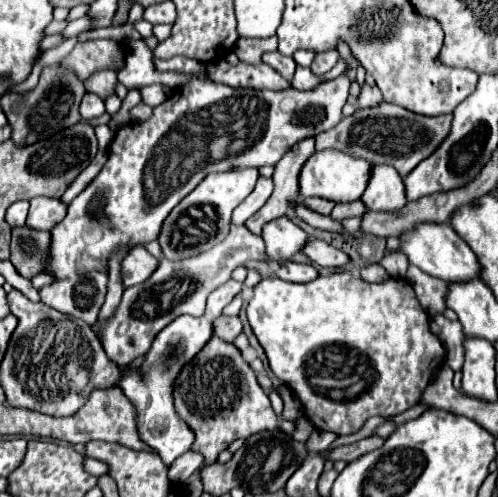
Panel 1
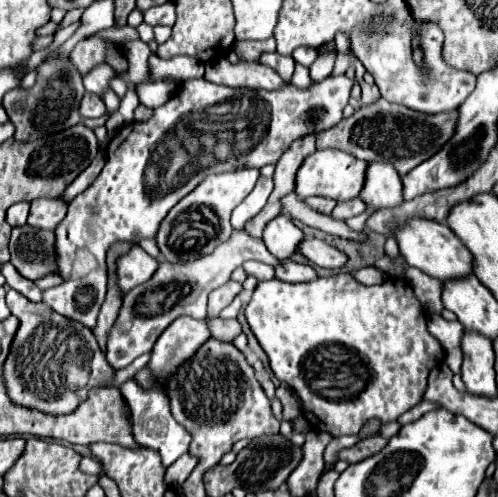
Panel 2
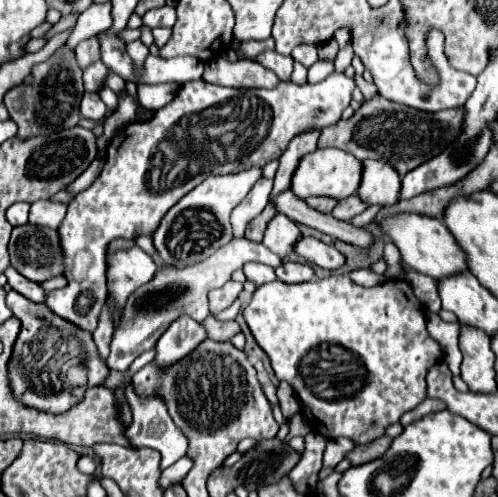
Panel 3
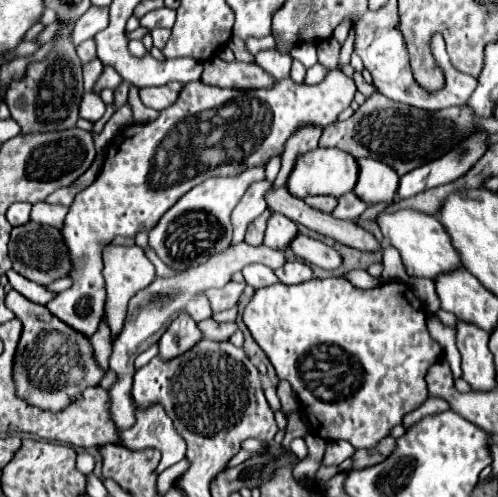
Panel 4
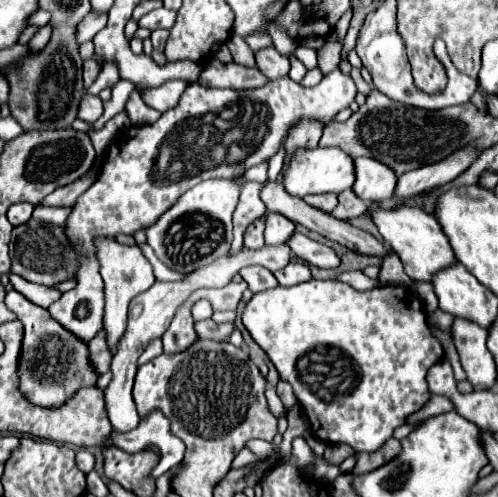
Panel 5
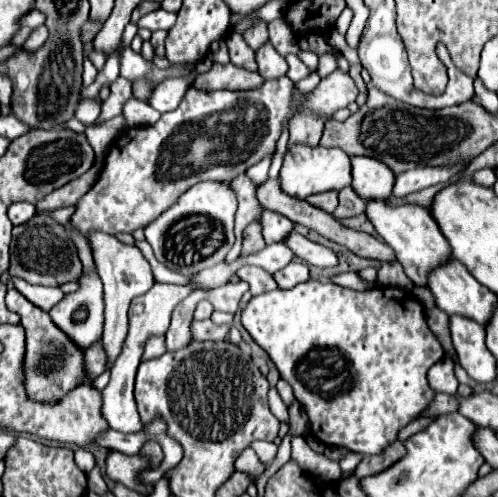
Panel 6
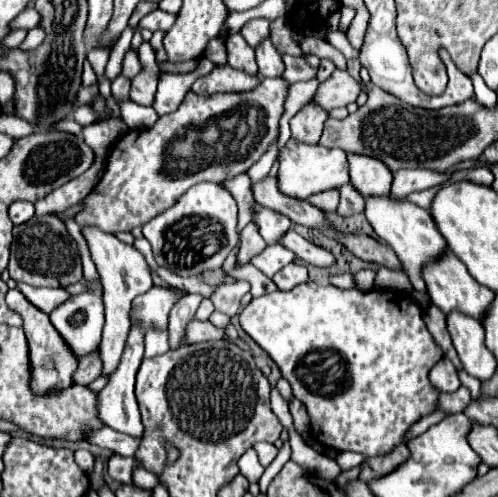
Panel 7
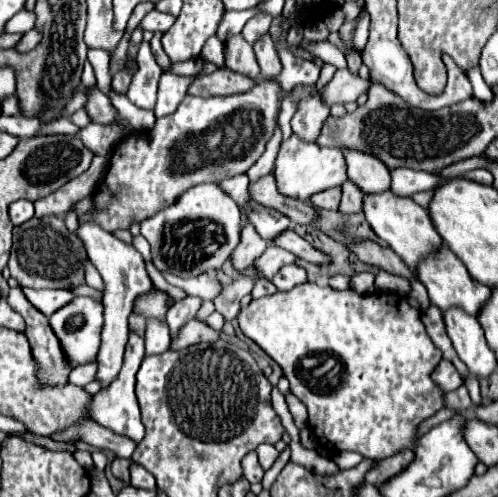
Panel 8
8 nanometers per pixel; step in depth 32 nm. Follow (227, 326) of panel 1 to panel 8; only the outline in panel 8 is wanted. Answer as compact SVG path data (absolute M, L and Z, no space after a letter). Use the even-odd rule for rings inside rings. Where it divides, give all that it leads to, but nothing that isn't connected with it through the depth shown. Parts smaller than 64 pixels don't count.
M188 320L184 324L184 328L180 328L180 334L176 338L172 338L170 350L182 350L196 342L214 342L214 340L218 340L218 336L220 336L220 332L208 328L208 324L204 324L200 320Z

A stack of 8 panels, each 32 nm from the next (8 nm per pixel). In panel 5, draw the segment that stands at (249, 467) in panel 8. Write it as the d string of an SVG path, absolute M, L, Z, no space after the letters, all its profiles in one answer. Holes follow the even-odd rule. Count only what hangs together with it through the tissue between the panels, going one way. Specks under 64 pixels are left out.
M248 448L242 449L234 458L232 468L241 468L256 463L258 458Z

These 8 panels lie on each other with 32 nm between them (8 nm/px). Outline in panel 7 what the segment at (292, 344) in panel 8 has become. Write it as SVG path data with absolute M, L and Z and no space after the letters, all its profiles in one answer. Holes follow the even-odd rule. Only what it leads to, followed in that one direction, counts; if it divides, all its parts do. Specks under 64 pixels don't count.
M304 282L304 284L298 284L296 288L288 290L288 292L282 292L282 290L276 290L272 294L266 294L266 296L260 296L260 298L252 298L252 302L240 312L240 326L242 330L278 364L282 376L290 382L292 386L292 394L294 398L298 398L306 410L308 410L308 416L310 416L310 432L312 436L326 448L336 448L338 452L344 452L344 450L352 450L352 452L360 452L362 456L386 456L390 454L396 446L400 444L406 444L406 432L410 430L410 426L414 422L418 422L422 416L428 416L432 414L436 408L438 408L438 390L430 384L428 380L428 372L432 370L432 366L442 358L442 350L440 346L432 340L424 320L422 320L422 308L416 306L414 302L410 302L410 298L402 292L396 292L396 290L372 290L372 292L360 292L360 290L340 290L332 284L328 286L320 286L316 282Z

